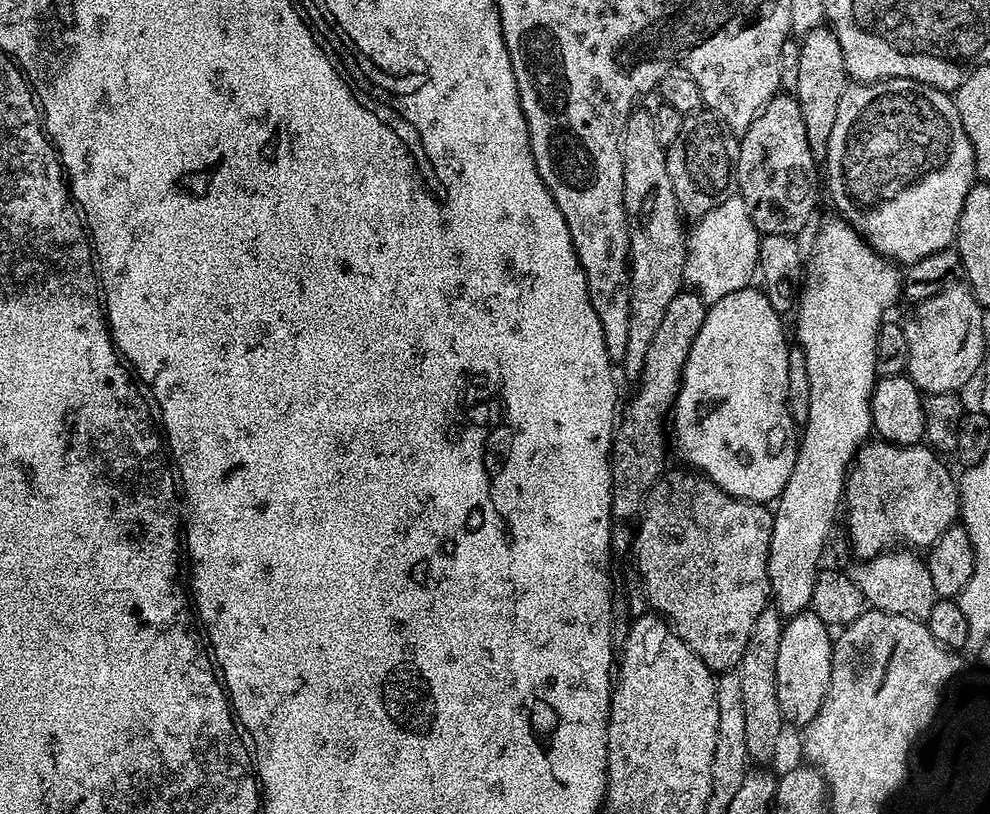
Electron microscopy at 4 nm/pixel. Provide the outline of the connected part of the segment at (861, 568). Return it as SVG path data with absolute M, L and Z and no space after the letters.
M888 550L875 556L873 560L857 563L857 568L851 569L852 580L858 586L858 590L862 590L865 601L875 611L927 621L938 597L934 590L934 582L930 582L927 563L915 555L919 556L912 550Z

